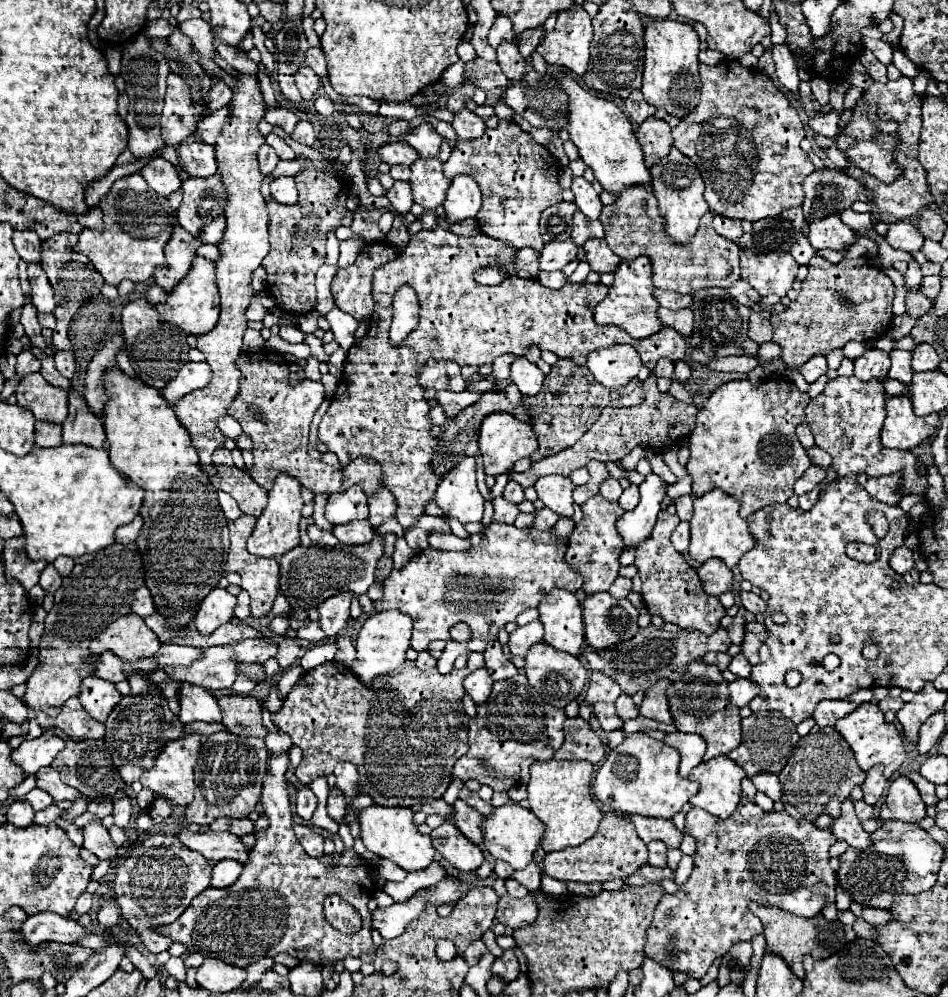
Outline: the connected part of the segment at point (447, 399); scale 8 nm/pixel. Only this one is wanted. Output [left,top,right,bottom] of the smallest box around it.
[436,390,482,418]

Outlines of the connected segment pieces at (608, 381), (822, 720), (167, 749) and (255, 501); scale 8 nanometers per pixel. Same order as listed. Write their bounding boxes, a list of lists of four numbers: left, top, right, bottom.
[[586,346,642,390],[814,690,872,728],[140,734,200,806],[210,472,266,518]]

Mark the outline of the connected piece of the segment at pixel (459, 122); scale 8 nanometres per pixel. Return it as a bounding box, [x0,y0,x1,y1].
[452,108,486,142]

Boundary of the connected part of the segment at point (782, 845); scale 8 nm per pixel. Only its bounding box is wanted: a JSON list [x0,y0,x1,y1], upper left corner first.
[644,798,836,980]

